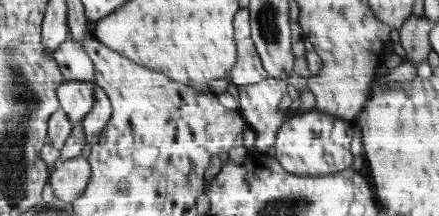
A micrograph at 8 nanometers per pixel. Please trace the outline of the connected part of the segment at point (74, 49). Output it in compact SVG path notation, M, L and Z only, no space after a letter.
M65 41L54 53L67 82L95 82L94 62L80 42Z

